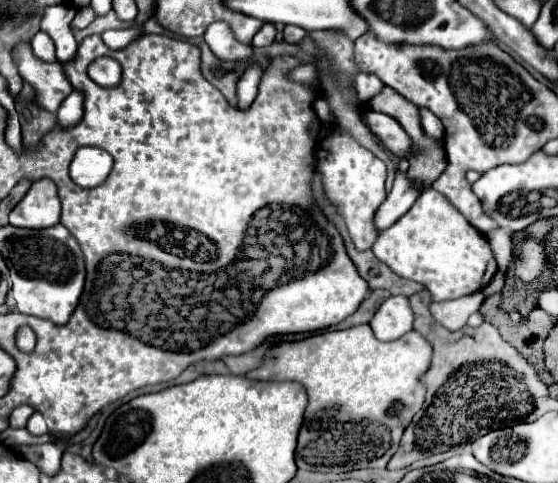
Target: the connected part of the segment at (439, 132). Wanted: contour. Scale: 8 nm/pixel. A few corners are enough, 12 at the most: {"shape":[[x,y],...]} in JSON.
{"shape":[[420,109],[420,125],[426,137],[444,135],[440,119],[430,109]]}

